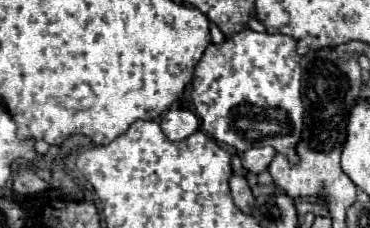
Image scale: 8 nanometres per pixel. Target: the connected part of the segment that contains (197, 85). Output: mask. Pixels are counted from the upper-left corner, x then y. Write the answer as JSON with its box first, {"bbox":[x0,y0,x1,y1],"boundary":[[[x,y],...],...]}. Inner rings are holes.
{"bbox":[192,30,304,164],"boundary":[[[242,30],[222,44],[208,44],[192,80],[192,100],[202,128],[238,152],[254,146],[272,146],[276,152],[288,154],[288,160],[296,164],[294,148],[304,120],[300,76],[300,56],[290,36]]]}

